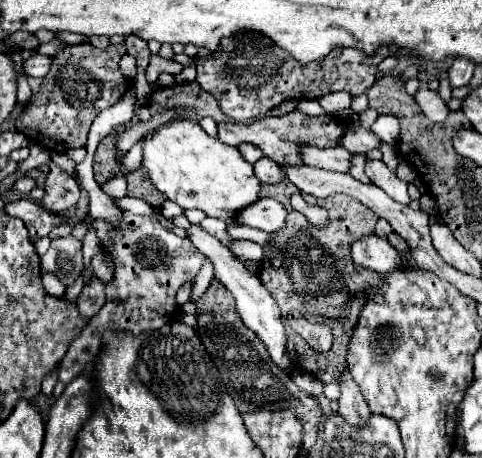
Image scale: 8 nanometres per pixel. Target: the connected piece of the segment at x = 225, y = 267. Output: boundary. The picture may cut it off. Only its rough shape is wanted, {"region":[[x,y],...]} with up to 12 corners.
{"region":[[190,225],[186,237],[234,295],[244,325],[274,363],[292,371],[280,307],[214,235]]}

